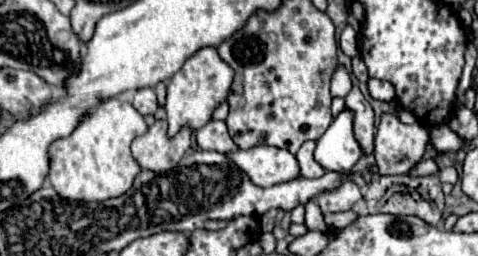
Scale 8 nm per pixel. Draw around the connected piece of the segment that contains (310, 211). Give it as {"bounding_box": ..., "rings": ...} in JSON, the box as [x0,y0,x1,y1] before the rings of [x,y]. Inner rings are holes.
{"bounding_box":[306,200,328,232],"rings":[[[314,200],[306,202],[306,226],[308,226],[308,230],[320,230],[320,232],[328,230],[324,216],[322,216],[322,210]]]}

